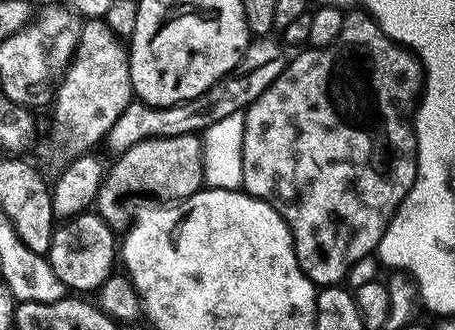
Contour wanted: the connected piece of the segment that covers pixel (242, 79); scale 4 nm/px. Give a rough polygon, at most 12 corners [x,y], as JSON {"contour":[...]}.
{"contour":[[274,39],[251,40],[234,72],[178,105],[131,100],[105,142],[201,134],[245,111],[286,69]]}

